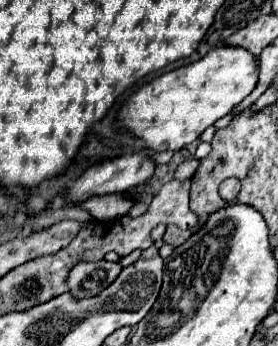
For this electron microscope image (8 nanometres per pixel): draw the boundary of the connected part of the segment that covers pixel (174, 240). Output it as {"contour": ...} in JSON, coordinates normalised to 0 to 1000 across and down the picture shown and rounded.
{"contour":[[[608,650],[601,668],[594,668],[586,697],[608,702],[608,708],[622,708],[622,714],[637,714],[637,708],[651,708],[658,697],[673,697],[673,685],[687,685],[687,679],[694,679],[694,668],[651,668],[644,656]]]}

